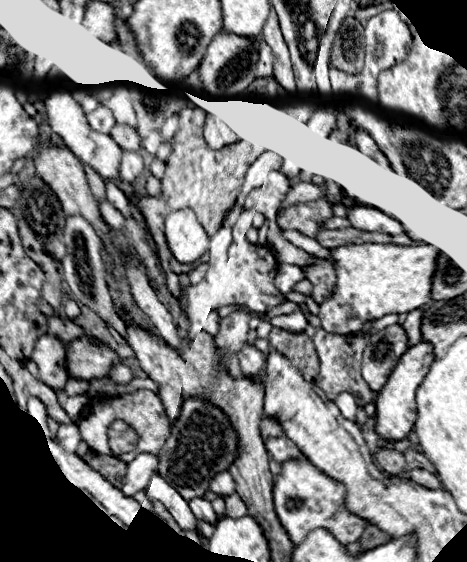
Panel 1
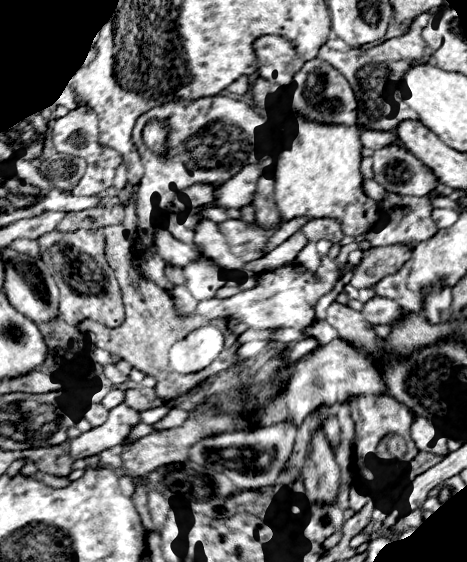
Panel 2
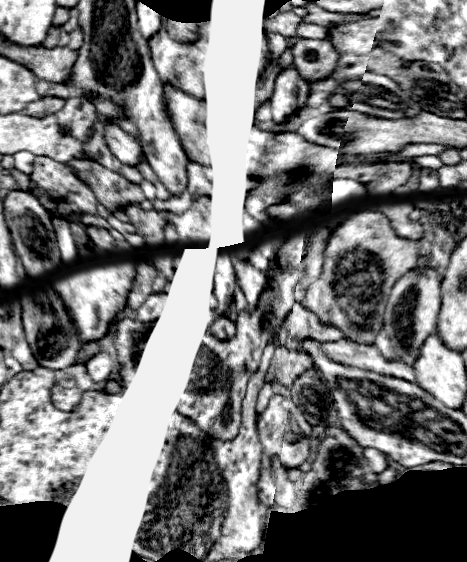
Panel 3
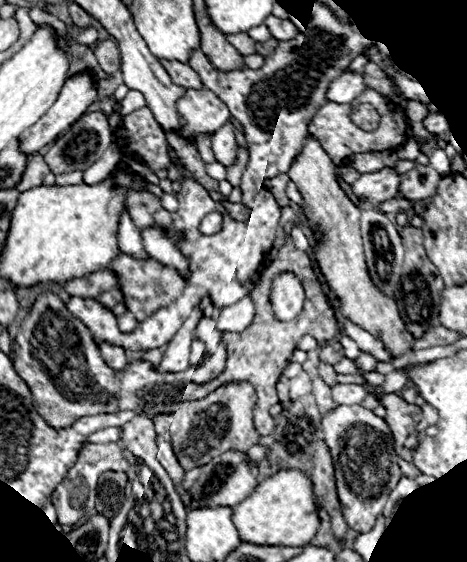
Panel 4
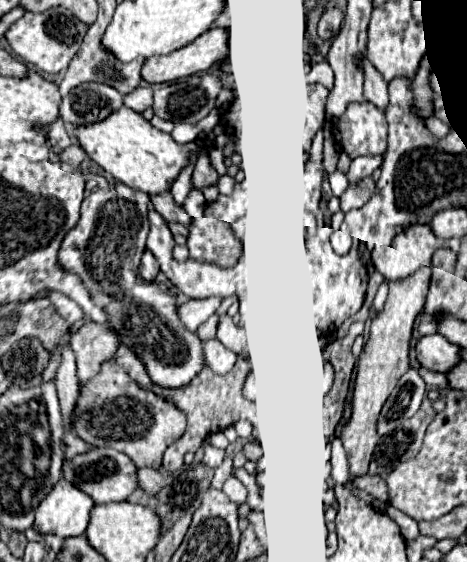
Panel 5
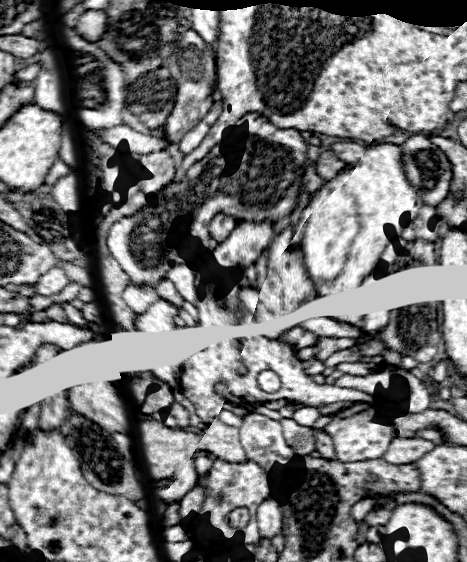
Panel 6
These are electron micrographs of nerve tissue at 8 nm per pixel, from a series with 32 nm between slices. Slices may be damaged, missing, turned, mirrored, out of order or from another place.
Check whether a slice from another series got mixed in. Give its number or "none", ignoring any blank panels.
none

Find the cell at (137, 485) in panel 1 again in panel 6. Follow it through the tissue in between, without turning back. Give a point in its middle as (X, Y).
(269, 517)

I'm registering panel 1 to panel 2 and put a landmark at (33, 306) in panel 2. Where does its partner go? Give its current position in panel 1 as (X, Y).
(216, 61)

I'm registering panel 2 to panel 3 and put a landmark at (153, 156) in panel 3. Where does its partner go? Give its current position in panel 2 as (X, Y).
(361, 322)

